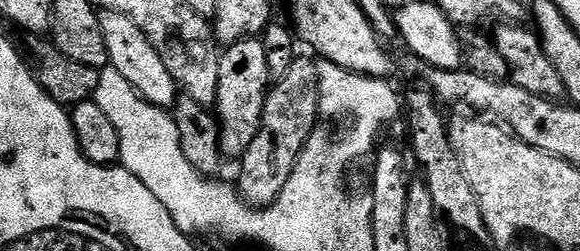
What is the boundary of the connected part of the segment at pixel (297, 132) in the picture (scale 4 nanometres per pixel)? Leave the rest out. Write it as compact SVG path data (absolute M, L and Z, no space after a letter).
M296 57L285 78L272 85L262 112L262 126L253 144L240 159L241 174L235 186L242 199L252 207L266 207L276 200L288 182L312 130L318 125L319 75L316 61L309 58Z

